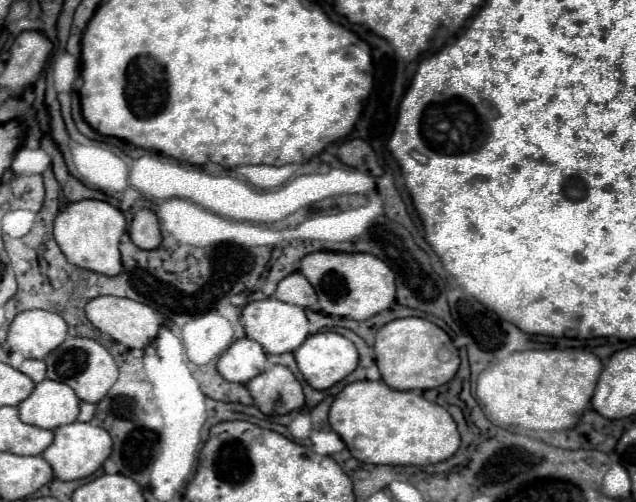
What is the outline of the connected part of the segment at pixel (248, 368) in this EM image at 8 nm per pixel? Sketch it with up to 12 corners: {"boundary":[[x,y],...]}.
{"boundary":[[242,337],[216,367],[226,381],[246,383],[266,369],[266,353]]}

